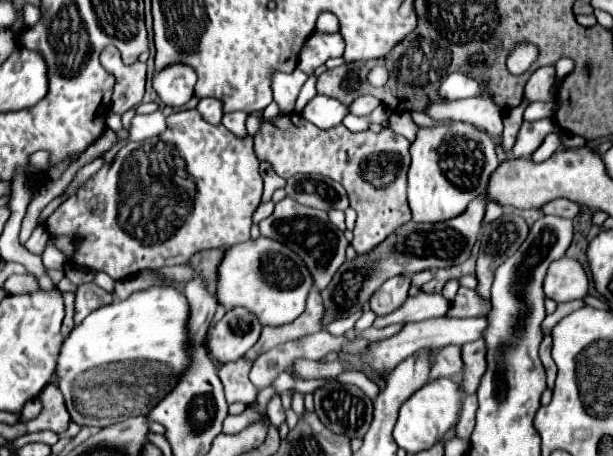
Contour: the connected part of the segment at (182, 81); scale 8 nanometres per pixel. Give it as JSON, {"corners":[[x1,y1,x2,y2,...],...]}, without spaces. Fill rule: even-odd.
{"corners":[[173,64,171,68,163,68,163,70,155,72,155,76,153,76,153,88,155,88,155,92,159,94,161,102,165,106,171,106,171,108,181,108,181,106,185,106,193,98,195,82,197,82,197,74,187,64]]}

